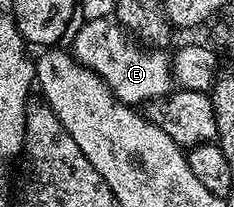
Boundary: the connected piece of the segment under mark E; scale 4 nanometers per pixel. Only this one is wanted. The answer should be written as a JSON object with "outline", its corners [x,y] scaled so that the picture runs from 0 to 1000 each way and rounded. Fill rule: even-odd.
{"outline":[[[487,82],[376,87],[321,164],[321,208],[295,222],[325,290],[380,329],[538,512],[590,517],[662,473],[709,473],[739,435],[726,256],[697,232],[615,232],[564,184]]]}

